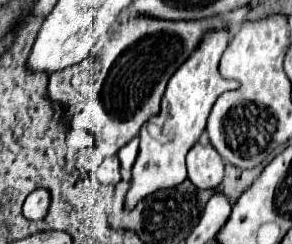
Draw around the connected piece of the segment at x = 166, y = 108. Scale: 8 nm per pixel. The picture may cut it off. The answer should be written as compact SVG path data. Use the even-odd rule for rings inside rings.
M210 31L198 49L188 57L188 61L180 65L178 71L170 77L162 97L160 113L152 117L140 131L140 151L132 167L132 181L124 199L124 209L132 209L142 201L142 197L148 197L158 189L180 185L186 179L186 153L196 145L202 131L206 129L206 119L214 101L222 93L238 89L236 81L226 81L218 73L218 63L228 43L230 33Z

